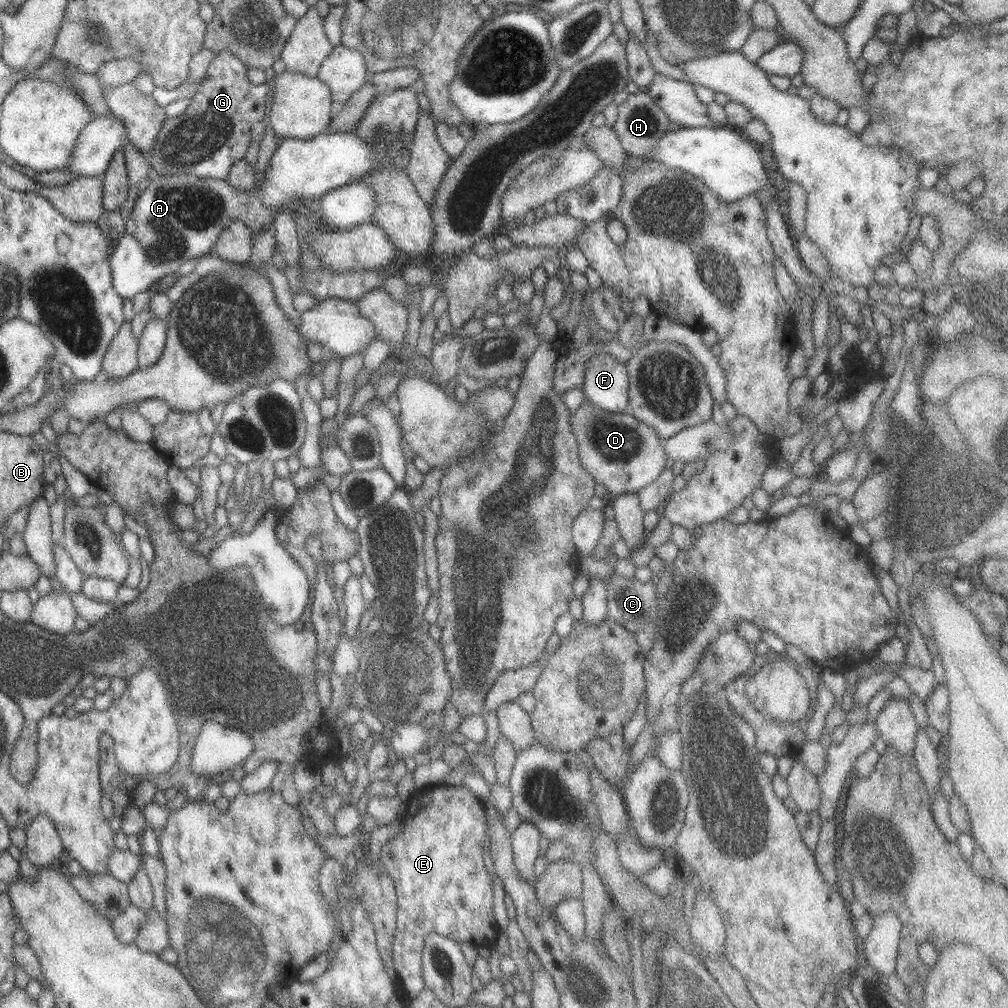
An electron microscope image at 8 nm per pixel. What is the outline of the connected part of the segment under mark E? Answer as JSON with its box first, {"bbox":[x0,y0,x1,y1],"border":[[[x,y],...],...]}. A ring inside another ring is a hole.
{"bbox":[378,785,498,998],"border":[[[437,785],[425,795],[419,796],[419,810],[407,818],[403,812],[399,816],[401,830],[387,840],[380,849],[378,862],[392,880],[396,894],[396,927],[392,940],[392,968],[401,988],[410,998],[419,996],[424,990],[420,972],[420,958],[424,939],[435,933],[453,940],[455,944],[466,943],[478,949],[493,948],[498,937],[492,910],[492,879],[483,866],[481,843],[486,830],[486,818],[483,803],[473,792],[464,786]]]}

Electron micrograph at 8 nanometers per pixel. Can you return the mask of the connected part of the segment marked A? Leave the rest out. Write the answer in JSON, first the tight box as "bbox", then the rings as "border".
{"bbox":[107,130,381,300],"border":[[[353,130],[345,133],[320,133],[307,140],[283,139],[269,158],[255,194],[250,190],[247,193],[236,193],[224,179],[199,178],[179,172],[169,176],[157,175],[155,180],[145,181],[141,186],[135,205],[123,220],[117,245],[111,252],[111,258],[107,259],[111,286],[122,299],[131,300],[137,292],[153,290],[156,280],[175,273],[184,261],[193,261],[209,252],[219,233],[232,220],[240,220],[245,228],[257,230],[257,234],[261,234],[277,216],[280,208],[291,209],[295,202],[318,199],[330,190],[353,183],[355,178],[379,169],[381,168],[373,163],[370,144],[355,136]]]}

